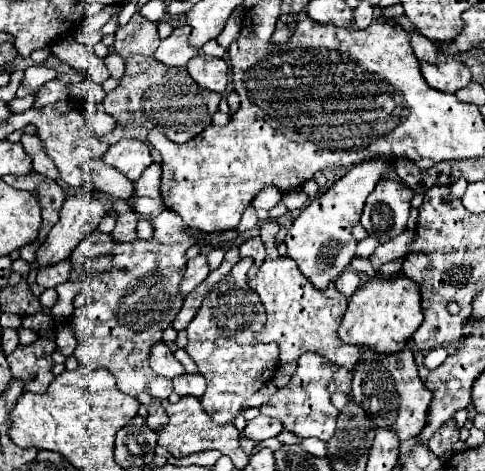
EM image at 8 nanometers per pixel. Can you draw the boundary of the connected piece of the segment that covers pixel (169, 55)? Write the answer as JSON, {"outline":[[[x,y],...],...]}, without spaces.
{"outline":[[[182,24],[182,26],[174,28],[174,32],[166,40],[160,42],[158,50],[154,52],[154,58],[158,62],[162,62],[164,66],[184,68],[192,56],[200,54],[196,48],[192,48],[188,44],[188,36],[190,36],[190,26],[188,24]]]}

